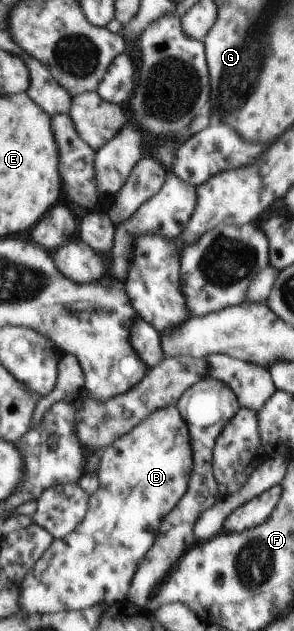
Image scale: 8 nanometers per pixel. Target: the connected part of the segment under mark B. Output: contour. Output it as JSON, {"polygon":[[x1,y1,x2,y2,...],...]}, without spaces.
{"polygon":[[177,406,163,407,162,409,153,411,148,417,145,417,138,423,134,429,125,433,122,437,116,438,116,441,114,441,112,445,105,447,102,451,102,455,104,456,104,463,100,463,97,471,99,487,98,490,91,495,90,509,87,510,86,517,83,519,78,529,71,531,66,538,54,538,54,543,44,551,44,555,35,563,35,567,31,573,27,574,27,579,24,582,23,591,21,592,21,604,23,605,22,610,24,613,30,613,30,615,36,615,36,613,40,613,40,615,56,614,62,611,76,611,91,608,98,606,102,602,104,602,107,607,122,603,127,597,131,583,134,581,139,562,146,557,148,551,150,551,155,543,156,533,158,533,159,527,161,526,160,519,166,518,167,515,171,513,172,509,176,507,176,503,182,501,183,495,187,493,188,481,194,463,193,451,187,422]]}

